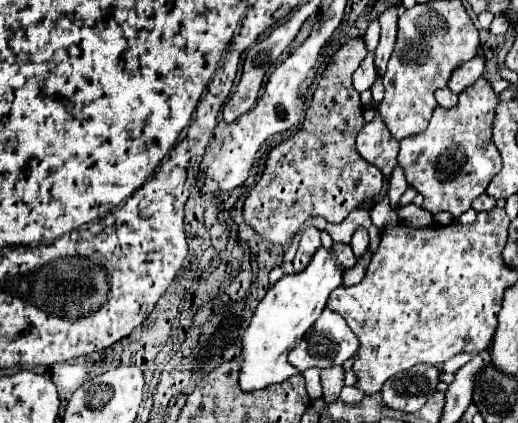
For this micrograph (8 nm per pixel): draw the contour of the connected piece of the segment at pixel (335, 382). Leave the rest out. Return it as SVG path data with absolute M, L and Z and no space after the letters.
M338 365L322 369L322 387L324 387L324 399L336 401L344 387L344 369Z

